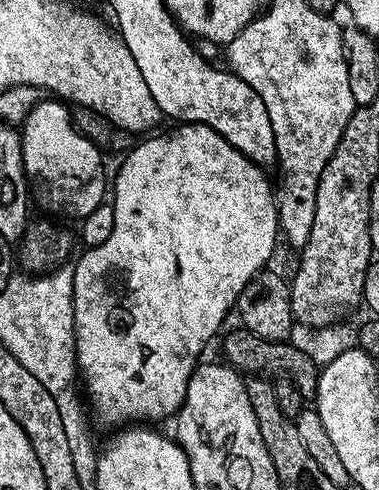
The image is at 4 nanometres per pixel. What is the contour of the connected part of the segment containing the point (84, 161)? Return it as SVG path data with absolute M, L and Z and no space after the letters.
M50 97L47 103L38 101L27 113L20 127L22 137L22 165L26 170L29 190L46 207L62 211L71 215L74 221L81 220L82 216L92 213L107 198L108 175L102 168L102 155L100 147L93 143L88 137L81 134L71 119L71 108L65 102Z

